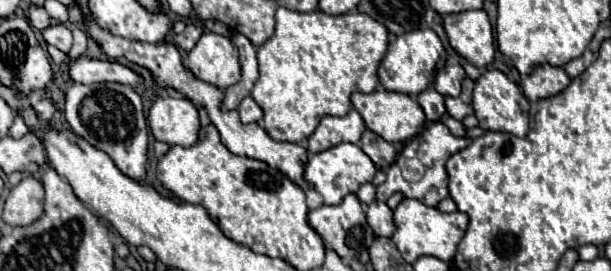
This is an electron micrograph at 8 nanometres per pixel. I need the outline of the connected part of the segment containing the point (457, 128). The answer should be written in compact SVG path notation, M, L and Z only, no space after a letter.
M444 115L442 119L440 119L450 131L452 131L452 135L456 135L456 137L464 137L466 135L466 129L464 129L464 125L460 123L460 121L456 121L456 119L452 119L450 115Z

